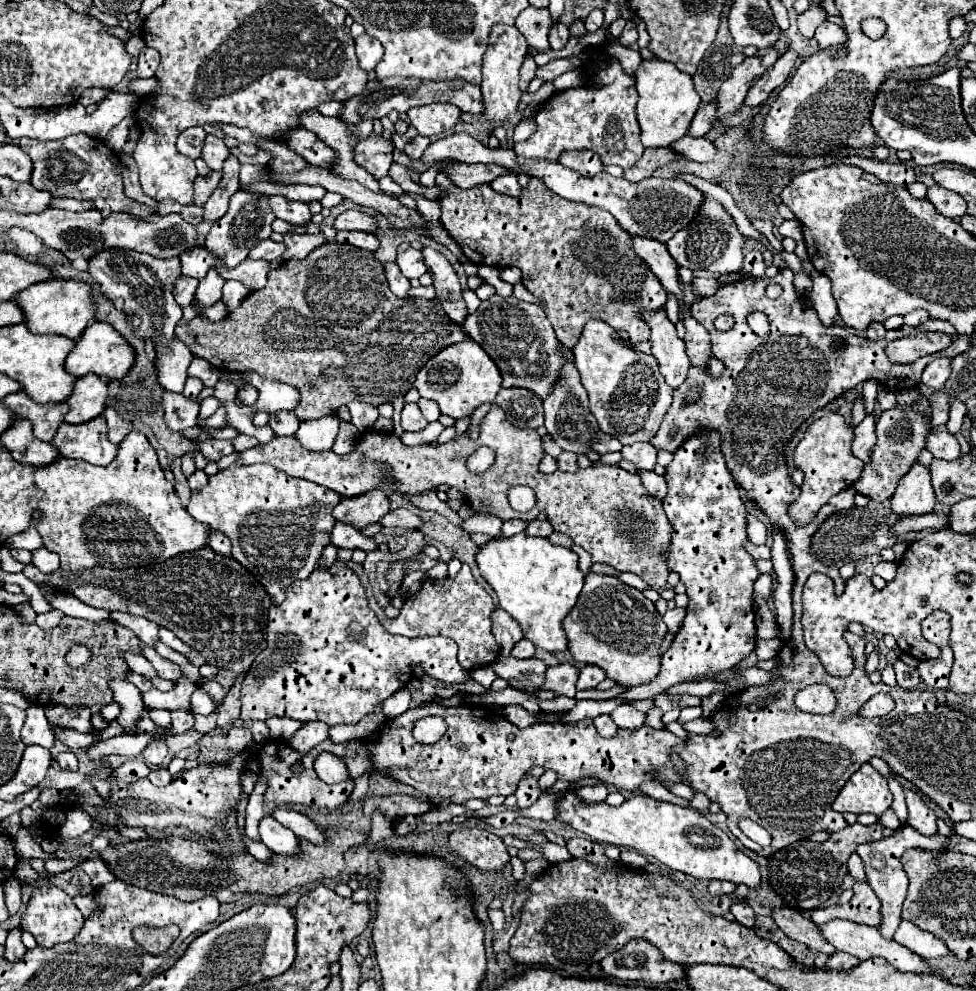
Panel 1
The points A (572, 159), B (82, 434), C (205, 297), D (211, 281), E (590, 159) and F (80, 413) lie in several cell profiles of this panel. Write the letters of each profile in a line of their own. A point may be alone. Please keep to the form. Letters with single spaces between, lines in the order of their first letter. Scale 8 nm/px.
A E
B
C D
F

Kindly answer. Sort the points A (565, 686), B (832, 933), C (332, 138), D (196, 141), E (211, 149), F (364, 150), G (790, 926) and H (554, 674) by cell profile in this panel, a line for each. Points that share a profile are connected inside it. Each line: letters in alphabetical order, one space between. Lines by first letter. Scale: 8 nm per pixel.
A H
B
C
D
E
F
G

